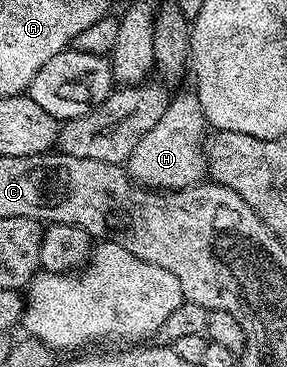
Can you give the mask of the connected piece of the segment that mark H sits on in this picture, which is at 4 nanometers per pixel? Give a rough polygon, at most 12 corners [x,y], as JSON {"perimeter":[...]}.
{"perimeter":[[174,94],[127,160],[139,188],[161,193],[207,175],[205,114]]}

